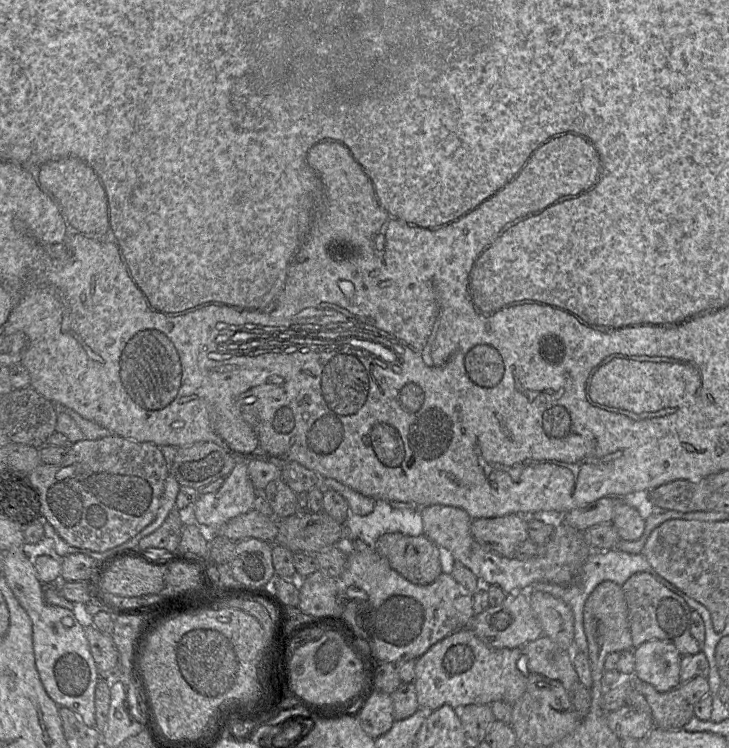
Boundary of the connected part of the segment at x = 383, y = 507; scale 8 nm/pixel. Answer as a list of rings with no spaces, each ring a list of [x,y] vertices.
[[[376,500],[373,512],[366,516],[350,513],[344,523],[346,537],[332,547],[337,547],[347,555],[350,554],[353,540],[362,540],[367,546],[373,547],[387,533],[410,536],[423,534],[423,522],[418,508],[396,509],[385,500]]]

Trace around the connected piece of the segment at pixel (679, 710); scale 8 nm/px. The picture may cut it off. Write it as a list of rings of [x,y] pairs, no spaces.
[[[634,676],[633,689],[643,695],[647,701],[655,727],[663,730],[681,730],[694,716],[693,706],[681,696],[677,689],[659,692],[650,684]]]

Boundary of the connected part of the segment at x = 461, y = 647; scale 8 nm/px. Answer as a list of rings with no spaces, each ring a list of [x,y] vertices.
[[[470,627],[460,629],[433,644],[415,663],[413,683],[416,689],[420,709],[427,712],[438,709],[442,705],[462,708],[466,705],[491,705],[503,701],[515,703],[527,687],[528,673],[524,668],[522,649],[496,649],[480,640]]]

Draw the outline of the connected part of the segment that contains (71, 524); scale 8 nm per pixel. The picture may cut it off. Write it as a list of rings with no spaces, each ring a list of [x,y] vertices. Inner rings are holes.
[[[110,435],[72,444],[59,464],[41,463],[28,478],[40,495],[43,517],[67,544],[104,552],[127,542],[154,521],[169,474],[170,467],[157,445]]]

